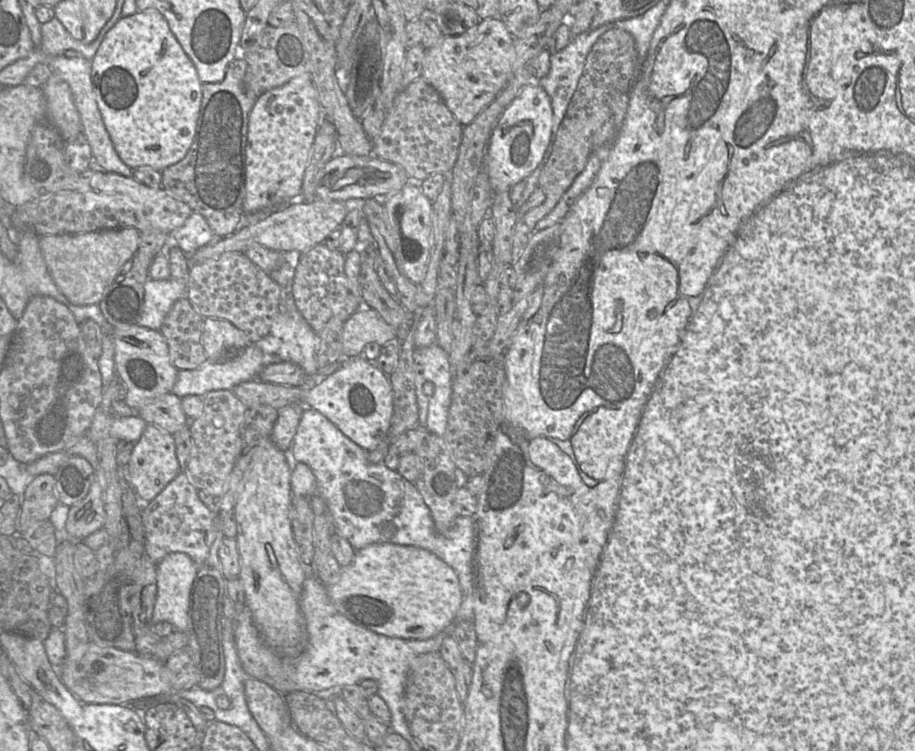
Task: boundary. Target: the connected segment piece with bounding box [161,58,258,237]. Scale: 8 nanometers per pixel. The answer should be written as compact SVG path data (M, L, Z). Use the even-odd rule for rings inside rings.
M235 58L219 83L202 83L202 101L193 143L186 156L161 171L162 188L173 198L201 214L217 237L236 231L243 214L245 157L250 112L258 98L245 91L247 62Z

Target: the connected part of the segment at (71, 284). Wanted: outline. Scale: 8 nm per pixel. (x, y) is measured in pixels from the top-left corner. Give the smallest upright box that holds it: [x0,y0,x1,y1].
[39,227,141,305]

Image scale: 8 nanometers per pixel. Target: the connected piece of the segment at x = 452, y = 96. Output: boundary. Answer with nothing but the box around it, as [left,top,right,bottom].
[422,17,515,126]

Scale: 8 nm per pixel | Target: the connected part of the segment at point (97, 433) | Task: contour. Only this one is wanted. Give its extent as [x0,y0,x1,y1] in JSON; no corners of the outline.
[87,407,146,444]

